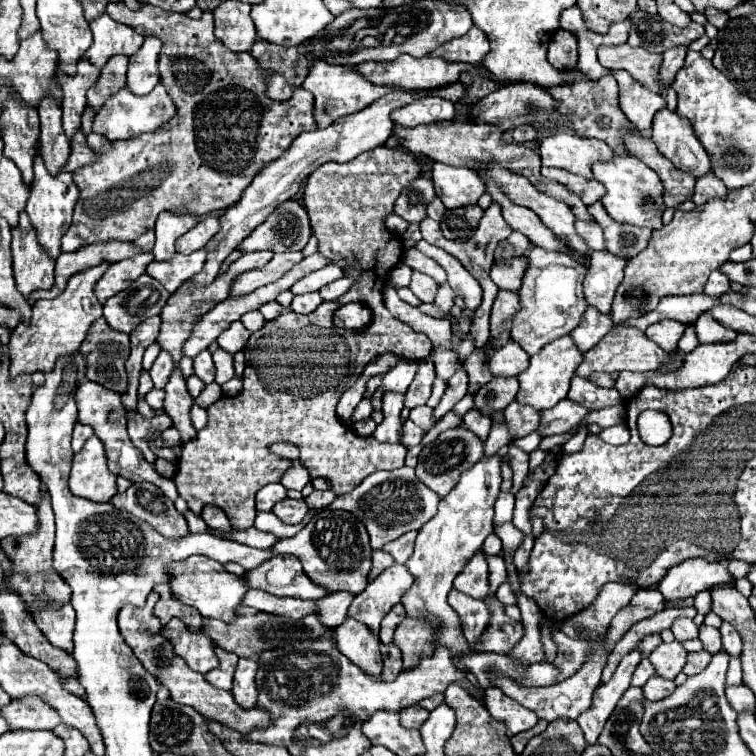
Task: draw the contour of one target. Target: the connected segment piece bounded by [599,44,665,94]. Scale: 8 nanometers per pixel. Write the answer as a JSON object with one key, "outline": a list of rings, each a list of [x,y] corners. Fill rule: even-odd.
{"outline":[[[629,44],[621,46],[601,46],[599,62],[609,70],[627,70],[645,88],[661,94],[665,86],[661,84],[661,62],[663,54],[647,52],[645,48],[633,48]]]}

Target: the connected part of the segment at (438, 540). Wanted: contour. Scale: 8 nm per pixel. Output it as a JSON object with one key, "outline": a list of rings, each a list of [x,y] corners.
{"outline":[[[499,454],[493,456],[483,456],[479,462],[475,462],[469,470],[465,470],[465,474],[461,474],[461,480],[457,482],[457,486],[439,502],[439,512],[437,516],[433,516],[421,530],[419,536],[415,540],[415,552],[413,556],[407,560],[407,570],[413,574],[415,582],[409,588],[409,594],[405,594],[405,598],[401,600],[405,610],[413,616],[421,616],[421,618],[429,618],[435,624],[441,626],[439,634],[437,634],[437,644],[447,646],[455,656],[461,656],[465,652],[469,652],[469,646],[465,646],[465,640],[461,638],[461,630],[457,630],[459,626],[459,618],[455,614],[455,610],[449,606],[447,602],[447,594],[453,588],[453,580],[455,576],[463,570],[465,566],[465,558],[469,558],[475,550],[481,548],[483,540],[493,532],[493,506],[495,500],[499,496],[499,486],[501,486],[503,478],[501,478],[501,458]]]}

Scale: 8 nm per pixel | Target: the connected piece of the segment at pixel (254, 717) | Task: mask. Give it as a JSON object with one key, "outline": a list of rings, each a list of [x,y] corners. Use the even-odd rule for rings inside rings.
{"outline":[[[173,658],[173,662],[169,662],[169,666],[165,666],[165,670],[161,670],[161,684],[171,692],[171,698],[177,702],[177,704],[187,704],[191,708],[195,708],[199,714],[203,714],[205,718],[213,718],[221,724],[227,724],[235,730],[239,730],[241,734],[249,734],[253,730],[259,730],[259,728],[269,728],[273,724],[271,716],[267,710],[255,706],[251,710],[245,710],[241,708],[233,694],[227,692],[227,690],[219,690],[215,686],[211,686],[205,676],[201,672],[195,672],[191,670],[189,666],[185,666],[183,658]]]}

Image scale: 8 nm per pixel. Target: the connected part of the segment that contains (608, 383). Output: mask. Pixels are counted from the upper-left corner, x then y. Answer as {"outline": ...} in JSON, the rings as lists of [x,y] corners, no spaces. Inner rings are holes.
{"outline":[[[593,372],[593,374],[589,376],[589,380],[595,382],[595,384],[599,384],[599,386],[603,386],[603,388],[613,388],[613,386],[615,386],[615,380],[613,380],[611,374],[607,374],[607,372]]]}

